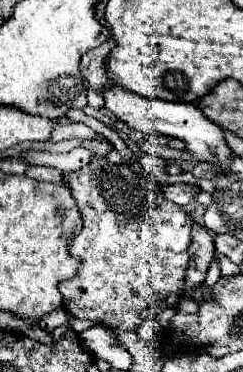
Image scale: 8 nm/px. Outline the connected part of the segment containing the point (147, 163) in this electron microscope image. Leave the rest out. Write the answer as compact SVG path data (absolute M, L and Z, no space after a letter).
M142 154L138 158L143 169L156 180L159 180L161 184L167 184L167 174L165 167L167 162L161 158L161 156L149 156L149 154Z

